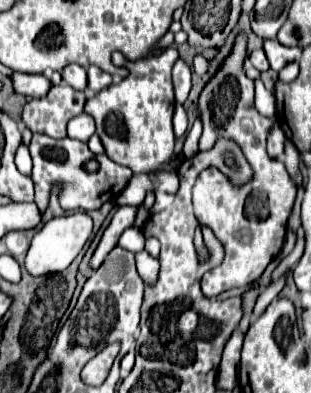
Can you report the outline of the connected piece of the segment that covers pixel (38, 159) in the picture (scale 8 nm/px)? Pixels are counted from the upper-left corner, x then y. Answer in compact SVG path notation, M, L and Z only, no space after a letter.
M34 134L30 142L30 154L32 154L32 180L36 186L36 206L40 212L48 208L48 190L54 182L62 182L64 188L60 192L60 206L64 210L98 210L104 202L114 200L128 180L132 178L130 168L118 166L112 162L106 154L92 154L86 142L62 138L54 140L50 136Z

